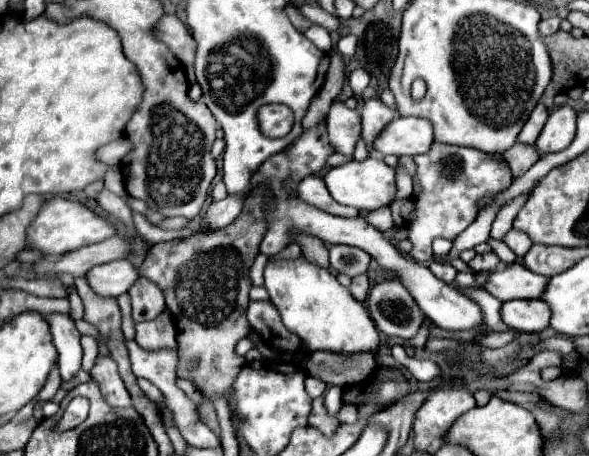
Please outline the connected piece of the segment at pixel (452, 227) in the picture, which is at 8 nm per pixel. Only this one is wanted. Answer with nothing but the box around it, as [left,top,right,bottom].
[408,143,512,263]

